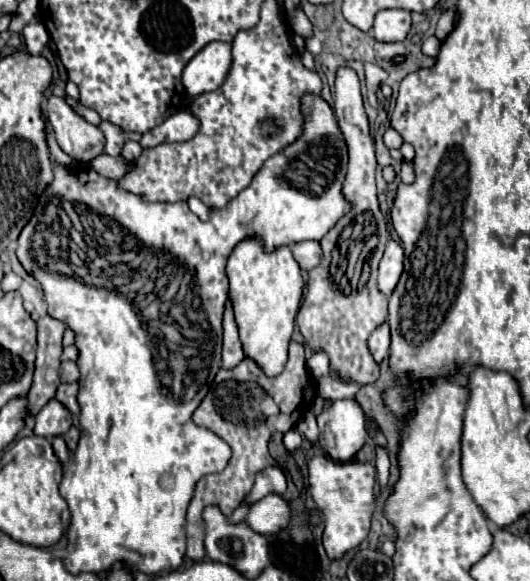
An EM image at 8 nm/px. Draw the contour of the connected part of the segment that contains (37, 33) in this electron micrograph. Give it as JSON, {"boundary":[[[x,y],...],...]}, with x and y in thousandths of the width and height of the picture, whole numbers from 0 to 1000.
{"boundary":[[[58,38],[43,48],[43,65],[47,65],[47,79],[51,79],[51,90],[58,96],[74,93],[81,86],[81,79],[92,72],[92,59],[85,52],[81,41],[74,38]]]}

